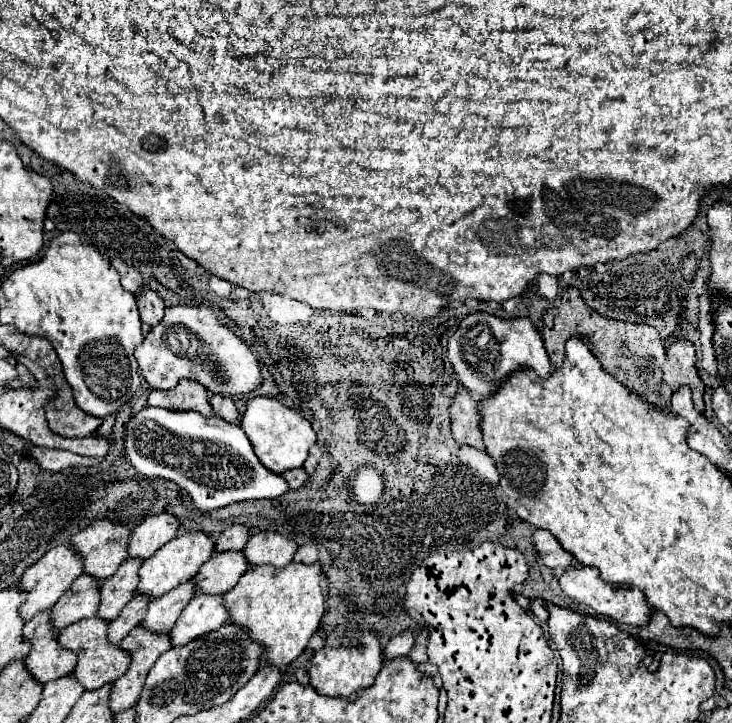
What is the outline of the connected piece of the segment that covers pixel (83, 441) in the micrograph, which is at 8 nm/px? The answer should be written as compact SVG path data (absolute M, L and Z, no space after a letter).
M59 436L59 450L69 450L73 454L79 456L107 456L107 452L111 450L111 438L103 438L103 436L85 436L85 438L65 438Z

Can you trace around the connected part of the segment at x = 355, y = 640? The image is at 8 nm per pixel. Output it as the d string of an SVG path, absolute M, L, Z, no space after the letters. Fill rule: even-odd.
M341 622L325 636L325 646L311 656L311 686L323 696L351 696L359 688L369 688L383 666L383 646L379 636L357 622Z

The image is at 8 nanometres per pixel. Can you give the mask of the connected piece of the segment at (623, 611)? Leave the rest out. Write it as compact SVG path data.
M569 568L561 576L559 584L561 584L561 590L569 598L573 598L579 604L591 606L595 612L599 612L599 614L603 614L603 616L607 616L607 618L611 618L615 622L629 624L629 626L639 626L641 628L651 618L653 608L647 602L643 602L641 590L635 590L635 588L629 588L629 586L609 586L607 582L603 582L599 578L599 570L595 570L595 568L579 568L579 570Z

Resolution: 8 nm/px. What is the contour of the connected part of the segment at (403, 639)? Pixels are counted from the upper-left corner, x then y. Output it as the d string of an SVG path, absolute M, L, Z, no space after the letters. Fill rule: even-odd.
M409 628L403 634L399 634L399 636L395 636L395 638L389 640L389 644L385 646L385 660L409 654L409 650L413 648L413 644L415 644L415 632Z

